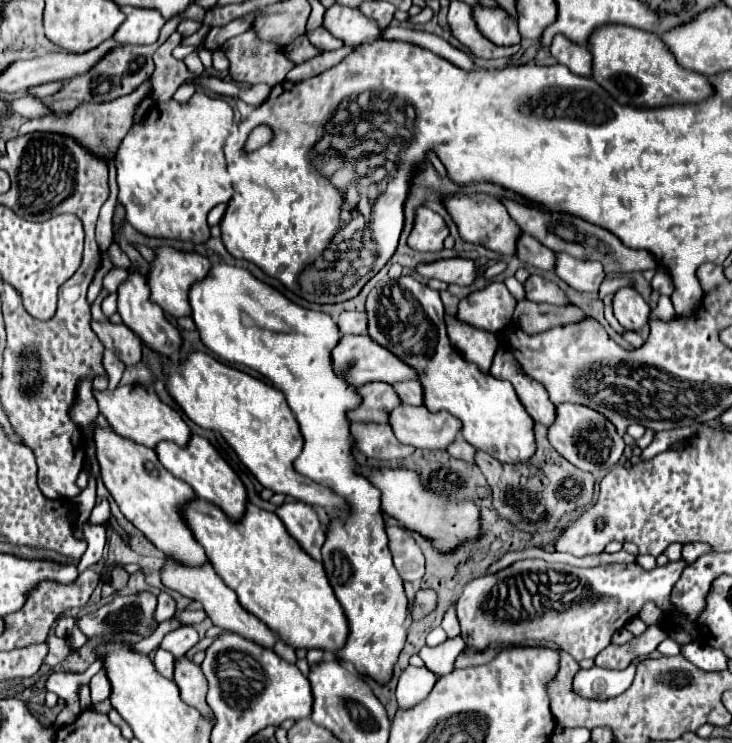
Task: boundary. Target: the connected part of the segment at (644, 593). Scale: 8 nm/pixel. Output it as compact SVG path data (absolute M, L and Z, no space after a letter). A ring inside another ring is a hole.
M541 559L517 561L495 575L483 575L465 585L457 601L461 637L465 639L467 645L473 645L477 649L485 649L493 641L501 641L501 643L519 643L525 639L555 641L577 661L595 659L597 653L611 643L613 633L623 629L629 619L637 617L637 613L647 601L655 601L663 609L663 613L669 611L669 595L673 583L677 583L683 569L685 569L683 561L669 563L665 567L655 567L651 571L643 569L639 563L611 563L611 565L591 567L591 569L579 569L565 563L547 563Z

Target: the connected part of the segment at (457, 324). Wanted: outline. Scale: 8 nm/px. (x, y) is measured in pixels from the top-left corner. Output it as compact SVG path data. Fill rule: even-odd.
M445 315L445 323L447 323L449 339L455 345L455 349L467 361L479 365L481 371L489 371L491 361L495 357L495 351L499 347L497 335L483 331L483 329L477 329L473 325L467 325L451 315Z

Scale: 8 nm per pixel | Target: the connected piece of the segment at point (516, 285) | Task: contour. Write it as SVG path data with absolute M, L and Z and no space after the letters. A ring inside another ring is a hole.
M507 277L507 279L505 279L505 285L507 285L507 289L511 291L511 295L513 295L517 301L523 301L523 299L525 299L523 285L521 285L515 277Z

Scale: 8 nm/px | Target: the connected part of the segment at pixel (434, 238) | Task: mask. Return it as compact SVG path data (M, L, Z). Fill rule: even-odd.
M417 207L415 209L415 223L413 231L407 239L411 249L417 251L441 251L443 249L443 239L449 235L449 229L445 221L431 209L427 207Z

